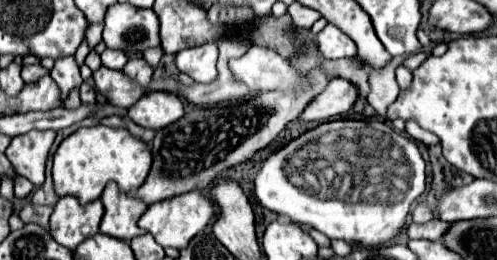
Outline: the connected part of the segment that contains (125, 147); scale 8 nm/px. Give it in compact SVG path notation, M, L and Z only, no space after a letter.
M103 124L91 128L79 128L65 138L53 154L53 188L59 196L75 196L81 204L97 200L107 182L117 182L121 192L137 190L151 166L151 154L145 142L131 136L123 128L107 128Z

